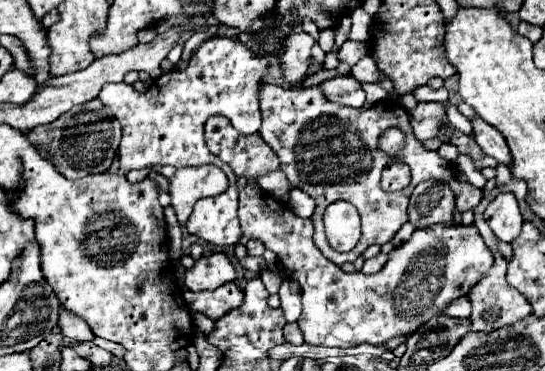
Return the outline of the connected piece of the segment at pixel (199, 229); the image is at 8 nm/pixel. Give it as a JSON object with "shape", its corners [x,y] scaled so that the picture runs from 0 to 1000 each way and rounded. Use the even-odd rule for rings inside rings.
{"shape":[[[404,447],[422,501],[407,528],[371,534],[360,544],[341,620],[382,658],[396,663],[433,663],[444,642],[444,620],[437,609],[437,512],[433,512],[433,474],[422,447]]]}

